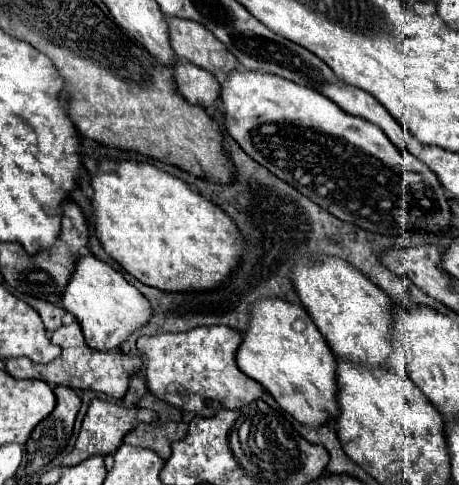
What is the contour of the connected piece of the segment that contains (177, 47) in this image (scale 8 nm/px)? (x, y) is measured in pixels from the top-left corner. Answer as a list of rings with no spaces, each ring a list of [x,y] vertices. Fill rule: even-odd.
[[[173,18],[169,22],[169,30],[171,30],[171,48],[175,50],[175,54],[211,72],[219,82],[225,82],[225,78],[233,70],[237,70],[237,60],[233,58],[233,54],[229,54],[225,44],[219,42],[213,36],[213,32],[207,30],[205,26],[193,20]],[[221,54],[223,64],[219,62]]]

